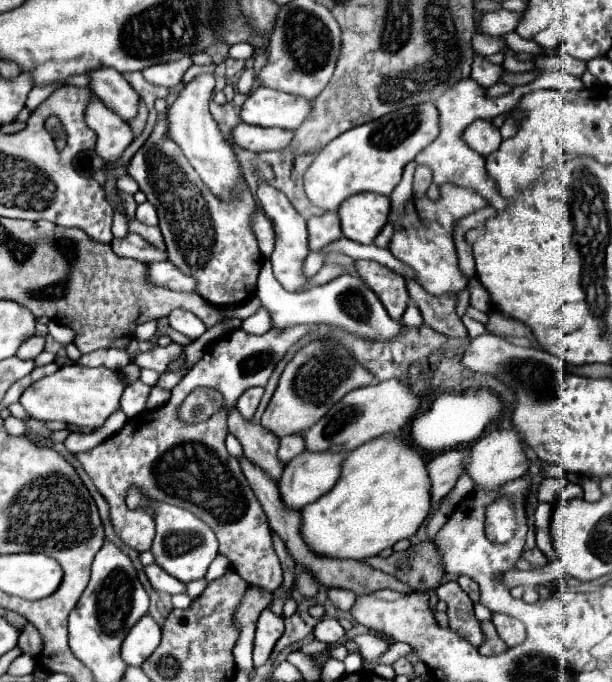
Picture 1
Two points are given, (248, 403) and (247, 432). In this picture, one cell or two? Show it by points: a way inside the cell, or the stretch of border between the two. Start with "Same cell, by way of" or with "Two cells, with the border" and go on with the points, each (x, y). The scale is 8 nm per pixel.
Two cells, with the border (235, 406), (238, 409), (238, 412), (240, 412), (240, 414), (244, 418), (246, 418), (246, 420), (252, 420)

